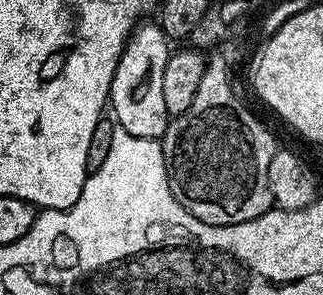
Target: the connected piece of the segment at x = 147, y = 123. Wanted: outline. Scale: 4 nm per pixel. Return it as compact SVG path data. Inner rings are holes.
M142 21L129 35L129 43L123 48L111 80L109 102L112 117L120 129L131 132L131 136L160 139L171 121L167 104L163 104L163 68L169 59L171 46L160 25L148 21Z

